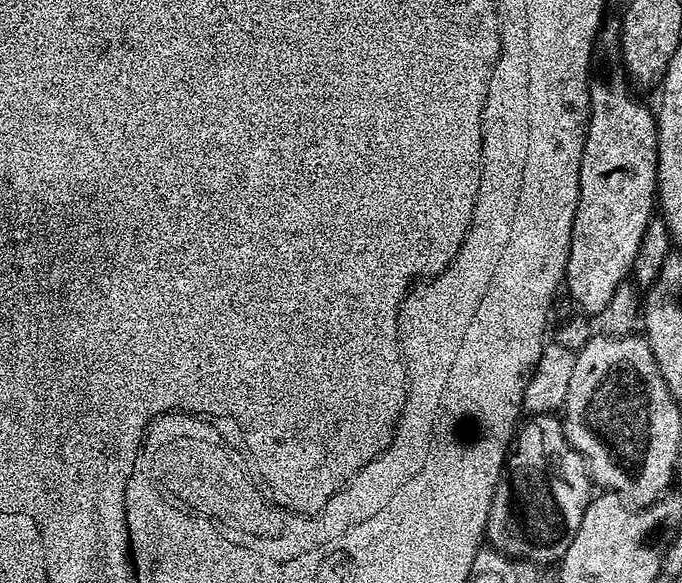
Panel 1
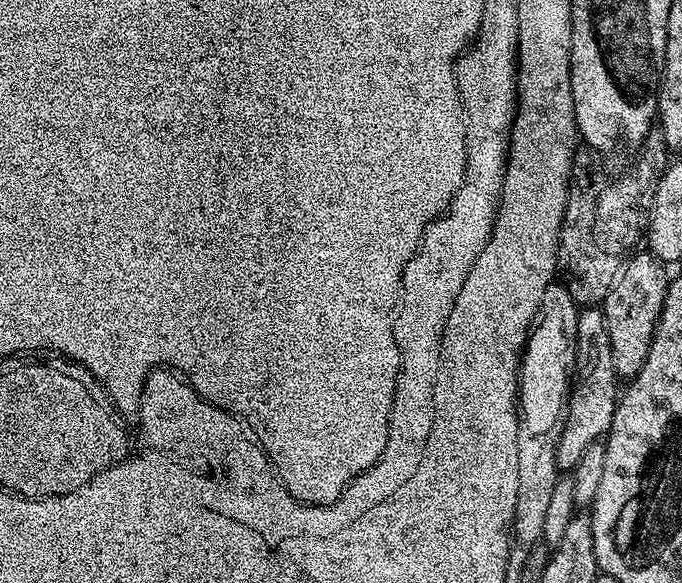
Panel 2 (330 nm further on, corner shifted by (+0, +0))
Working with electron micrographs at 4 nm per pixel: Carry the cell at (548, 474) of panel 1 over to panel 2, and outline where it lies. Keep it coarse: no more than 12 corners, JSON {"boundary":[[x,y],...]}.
{"boundary":[[579,309],[577,353],[556,443],[557,469],[575,469],[607,437],[618,403],[603,311]]}

